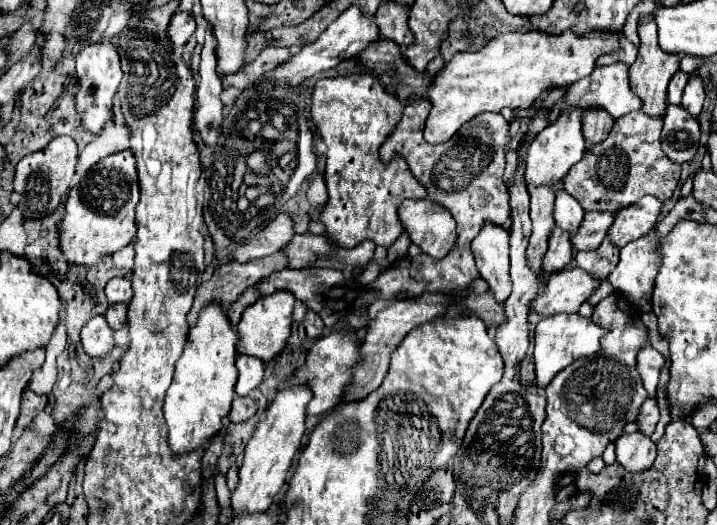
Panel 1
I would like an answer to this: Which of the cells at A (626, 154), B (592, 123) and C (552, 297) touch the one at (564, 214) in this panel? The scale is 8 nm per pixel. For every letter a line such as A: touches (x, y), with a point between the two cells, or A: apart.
A: touches (575, 199)
B: apart
C: apart

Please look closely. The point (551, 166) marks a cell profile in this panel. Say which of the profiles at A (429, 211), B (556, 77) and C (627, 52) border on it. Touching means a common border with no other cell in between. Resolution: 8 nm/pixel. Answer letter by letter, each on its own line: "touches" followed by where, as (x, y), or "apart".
A: apart
B: apart
C: apart

